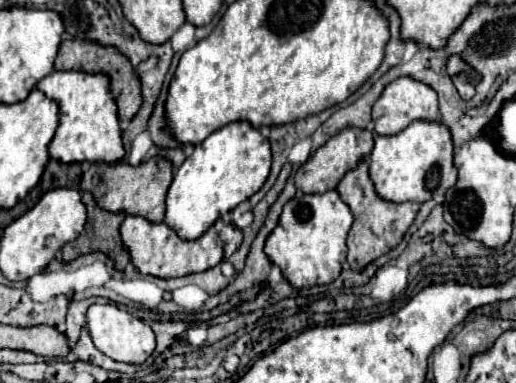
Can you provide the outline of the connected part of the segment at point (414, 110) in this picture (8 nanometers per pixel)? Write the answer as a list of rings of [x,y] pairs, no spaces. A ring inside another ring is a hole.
[[[396,78],[384,88],[382,96],[376,100],[372,108],[372,120],[374,120],[374,132],[380,136],[398,134],[400,130],[404,130],[416,120],[436,122],[438,120],[438,96],[430,86],[422,82],[416,82],[412,78]]]

